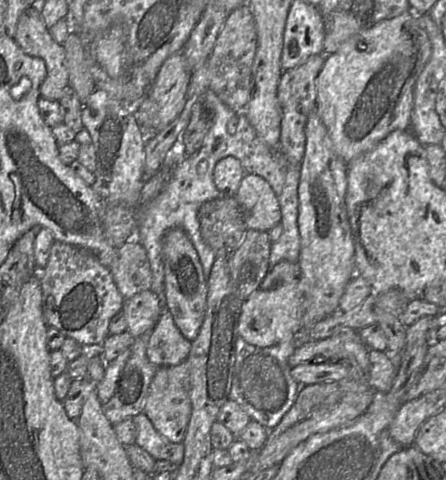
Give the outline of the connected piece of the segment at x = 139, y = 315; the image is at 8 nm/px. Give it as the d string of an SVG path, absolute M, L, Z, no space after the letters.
M151 290L137 293L124 300L122 312L127 322L127 332L134 338L156 326L163 307L157 294Z

